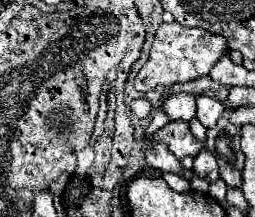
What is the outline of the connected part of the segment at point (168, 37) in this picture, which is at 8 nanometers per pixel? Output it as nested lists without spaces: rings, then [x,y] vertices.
[[[177,22],[161,24],[153,40],[149,60],[145,62],[145,66],[139,70],[135,78],[135,88],[145,94],[149,90],[155,90],[157,86],[171,86],[177,82],[189,82],[207,76],[225,50],[227,50],[225,40],[221,36],[209,34],[203,28],[187,28]]]

